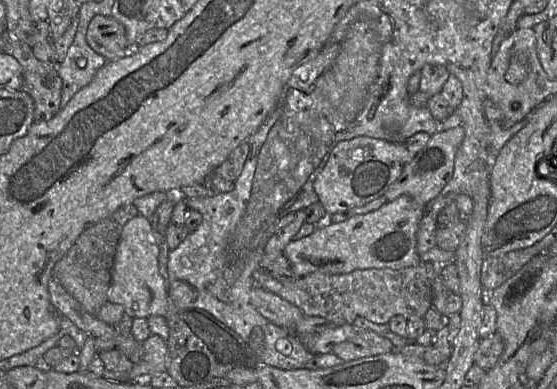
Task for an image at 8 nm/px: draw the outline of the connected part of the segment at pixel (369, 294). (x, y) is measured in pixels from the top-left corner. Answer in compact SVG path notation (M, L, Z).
M282 254L267 256L254 272L257 286L275 293L298 307L304 315L326 318L334 325L352 325L358 317L377 324L386 324L394 316L423 318L432 307L432 283L440 267L422 261L417 266L390 269L369 268L346 274L313 272L296 276L288 259Z

